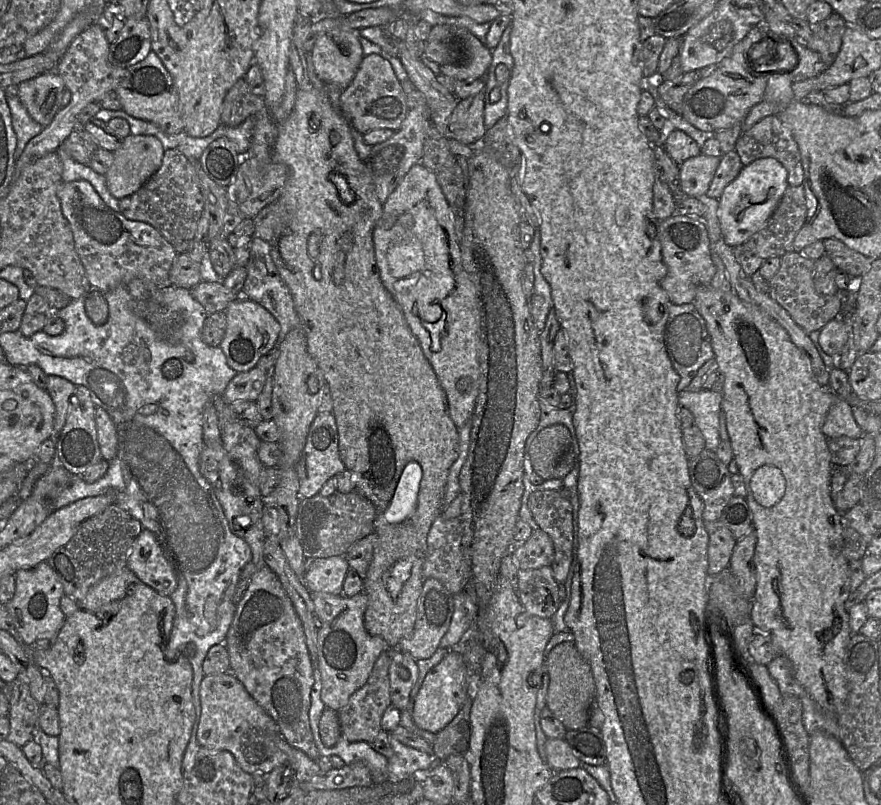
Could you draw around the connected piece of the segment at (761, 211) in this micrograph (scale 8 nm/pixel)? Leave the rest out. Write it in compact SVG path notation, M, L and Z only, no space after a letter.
M761 158L744 166L739 175L725 187L719 200L717 217L724 242L735 247L763 229L788 187L787 170L775 158Z

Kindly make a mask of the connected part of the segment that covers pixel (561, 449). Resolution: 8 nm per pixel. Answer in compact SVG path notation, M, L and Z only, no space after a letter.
M561 424L542 429L531 443L527 456L534 472L544 480L554 478L554 471L571 442L570 430Z

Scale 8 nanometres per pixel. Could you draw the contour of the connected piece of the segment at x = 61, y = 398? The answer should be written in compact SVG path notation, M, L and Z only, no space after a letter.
M47 376L46 390L55 406L55 418L52 438L56 441L61 433L70 408L70 398L76 385L59 376Z

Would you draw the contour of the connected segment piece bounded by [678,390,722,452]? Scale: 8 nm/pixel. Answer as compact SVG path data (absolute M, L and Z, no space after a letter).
M684 390L678 393L679 406L692 413L705 439L705 448L714 452L721 441L719 435L721 401L722 394L713 390L697 392Z

